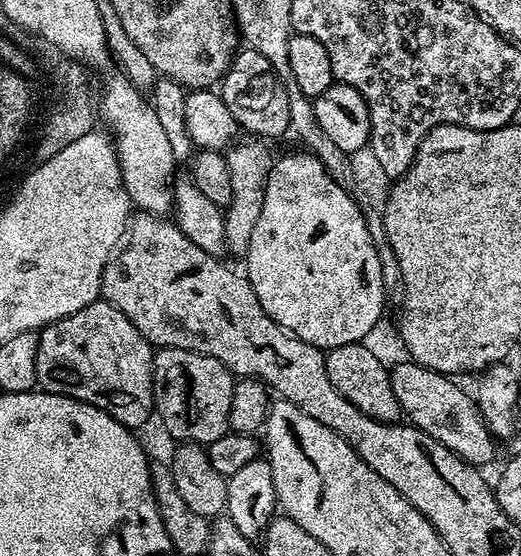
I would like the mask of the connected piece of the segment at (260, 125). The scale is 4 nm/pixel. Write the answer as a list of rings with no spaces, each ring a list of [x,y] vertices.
[[[248,48],[238,49],[233,55],[229,70],[219,83],[219,93],[223,104],[227,104],[231,116],[235,116],[242,131],[250,130],[253,133],[250,135],[261,140],[290,133],[287,92],[284,91],[275,68],[271,68],[271,60],[267,60],[267,56]]]

